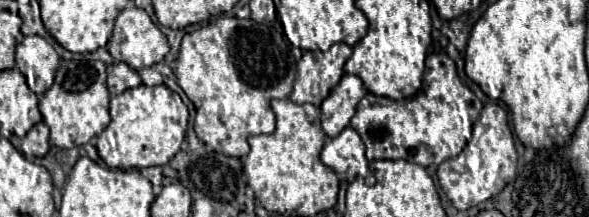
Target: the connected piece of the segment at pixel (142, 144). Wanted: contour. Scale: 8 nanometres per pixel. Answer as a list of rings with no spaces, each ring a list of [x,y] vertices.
[[[137,86],[111,98],[111,124],[97,138],[97,152],[111,168],[145,168],[167,164],[185,140],[188,107],[181,96],[161,86]]]

